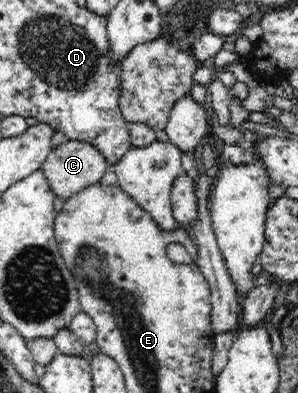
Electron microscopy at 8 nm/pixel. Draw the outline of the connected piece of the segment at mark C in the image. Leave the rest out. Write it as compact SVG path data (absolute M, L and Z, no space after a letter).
M63 139L57 142L56 146L48 154L48 157L41 165L41 170L46 175L54 193L68 199L76 195L78 191L100 183L104 173L106 173L106 167L108 167L106 156L94 144L82 140Z

